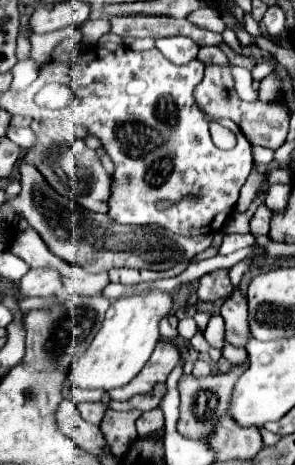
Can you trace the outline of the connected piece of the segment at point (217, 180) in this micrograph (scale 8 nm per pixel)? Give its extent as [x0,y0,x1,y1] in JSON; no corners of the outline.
[37,45,251,235]

